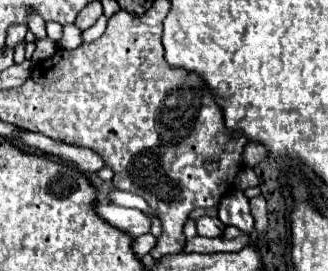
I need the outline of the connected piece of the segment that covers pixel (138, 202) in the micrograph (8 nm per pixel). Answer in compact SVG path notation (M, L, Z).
M110 190L110 202L118 204L118 206L130 206L130 208L138 208L142 212L148 212L148 214L154 214L152 208L146 204L146 200L138 194L132 194L132 192L122 192L122 190Z

